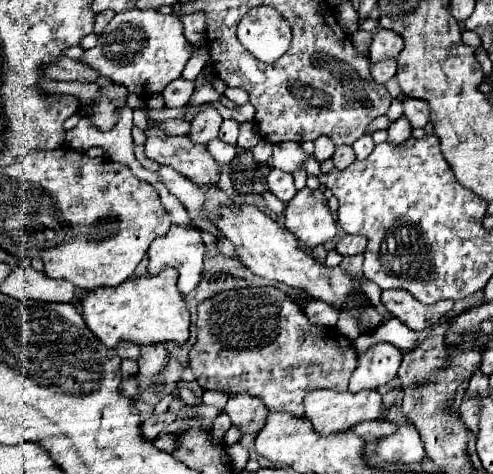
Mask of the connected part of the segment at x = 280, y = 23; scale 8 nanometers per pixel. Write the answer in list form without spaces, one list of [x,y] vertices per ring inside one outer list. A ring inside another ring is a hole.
[[[254,8],[238,24],[238,40],[258,60],[274,62],[290,46],[290,24],[274,8]]]

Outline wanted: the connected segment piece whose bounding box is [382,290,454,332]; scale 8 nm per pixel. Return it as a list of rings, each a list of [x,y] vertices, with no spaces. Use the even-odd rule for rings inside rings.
[[[384,290],[382,304],[392,316],[396,316],[414,332],[440,322],[440,318],[444,318],[454,306],[452,300],[440,300],[438,304],[426,306],[406,290]]]

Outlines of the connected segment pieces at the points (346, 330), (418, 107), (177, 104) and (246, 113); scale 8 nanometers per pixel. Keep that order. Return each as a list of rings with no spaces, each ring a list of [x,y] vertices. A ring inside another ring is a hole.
[[[340,312],[338,324],[336,324],[338,332],[342,332],[342,336],[346,336],[348,340],[356,340],[362,332],[358,328],[358,320],[350,314],[350,312]]]
[[[398,94],[398,100],[404,104],[404,116],[410,120],[412,128],[424,128],[430,120],[430,108],[424,100],[418,98],[406,98],[406,94]]]
[[[178,78],[166,86],[162,96],[164,96],[164,102],[168,108],[182,108],[188,104],[192,92],[194,92],[194,84],[184,78]]]
[[[214,102],[212,104],[221,114],[223,119],[232,118],[238,123],[250,122],[254,120],[255,108],[250,103],[238,107],[237,109],[226,108],[221,103],[217,102]]]

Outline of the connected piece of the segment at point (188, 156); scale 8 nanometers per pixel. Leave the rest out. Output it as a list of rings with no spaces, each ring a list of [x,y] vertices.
[[[152,126],[146,130],[146,138],[146,158],[174,168],[178,174],[202,188],[218,186],[220,164],[204,146],[194,144],[188,136],[166,136],[162,130]]]

